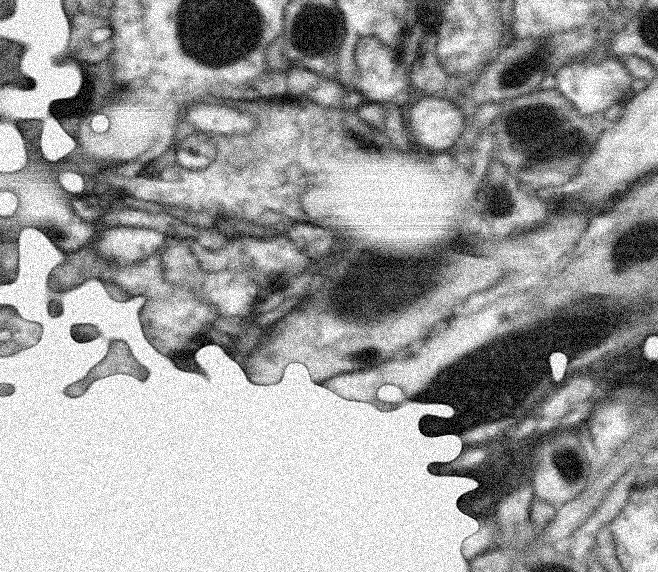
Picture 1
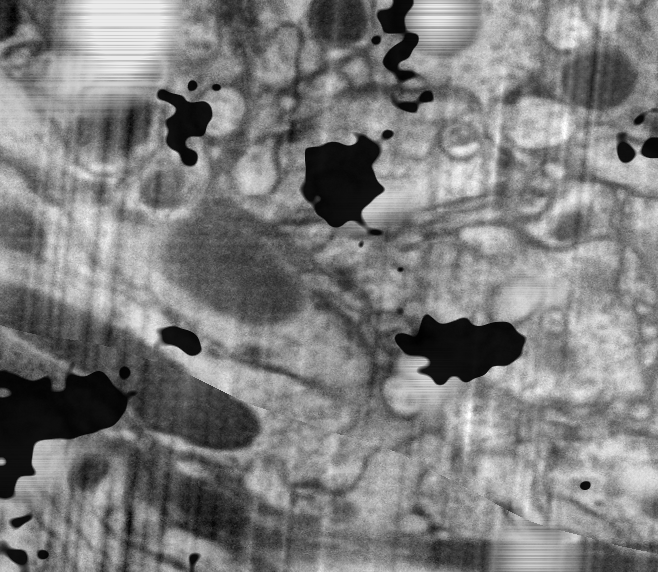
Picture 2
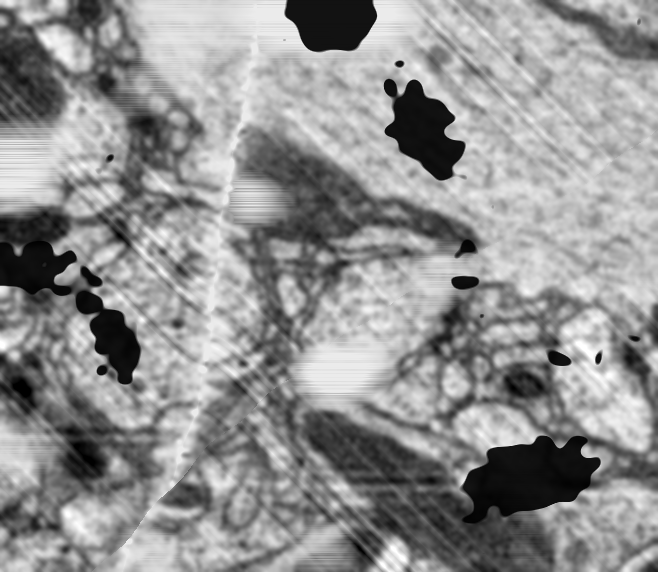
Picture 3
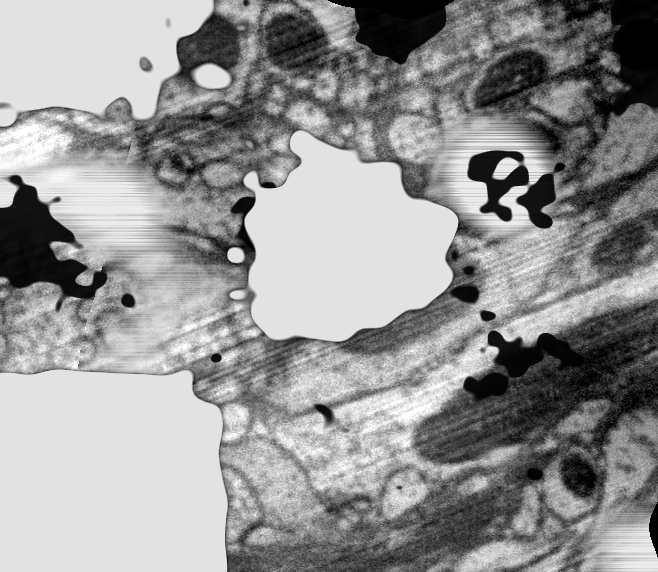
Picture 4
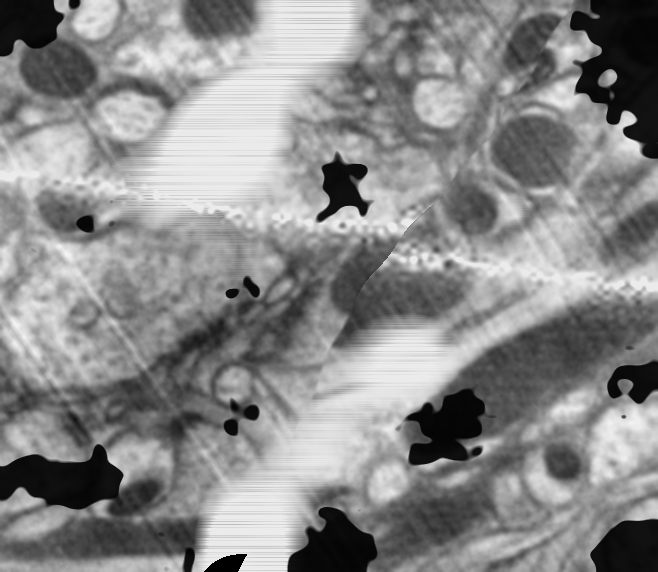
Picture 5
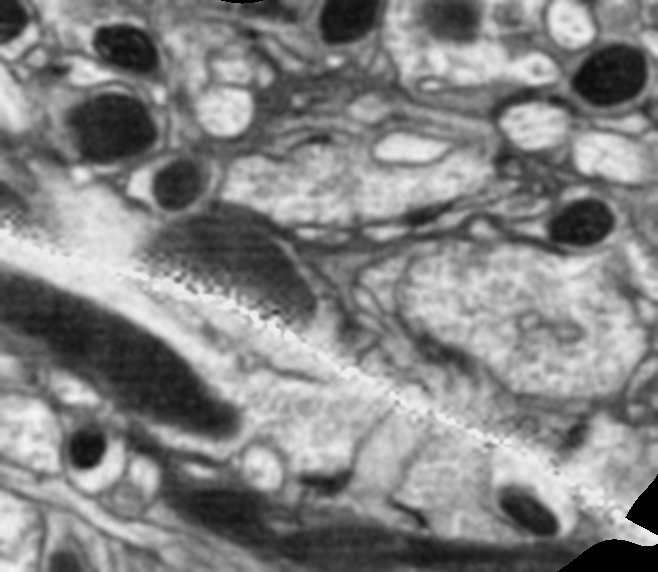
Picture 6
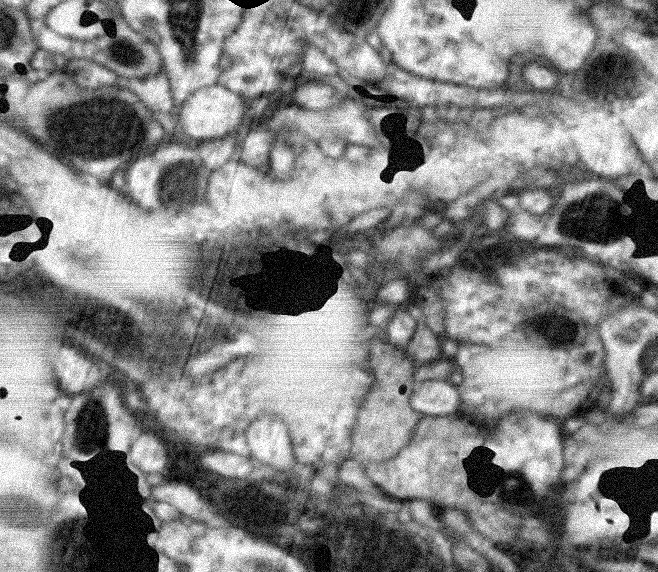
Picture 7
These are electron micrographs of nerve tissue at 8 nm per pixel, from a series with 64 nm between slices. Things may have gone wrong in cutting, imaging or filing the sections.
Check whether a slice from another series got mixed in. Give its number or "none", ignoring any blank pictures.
3

